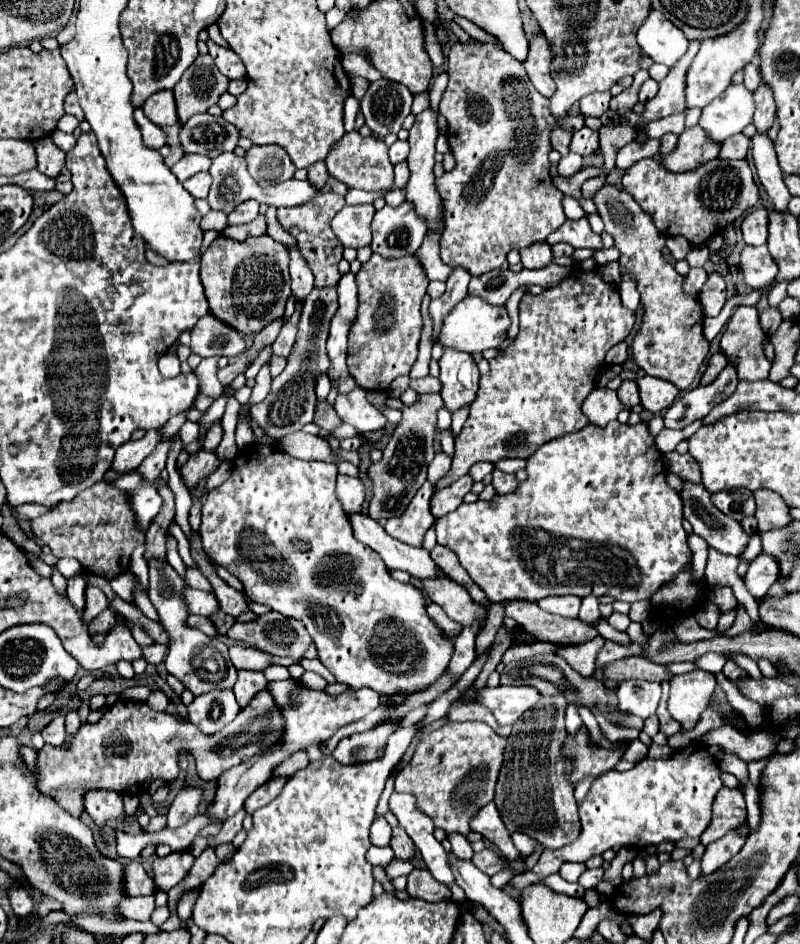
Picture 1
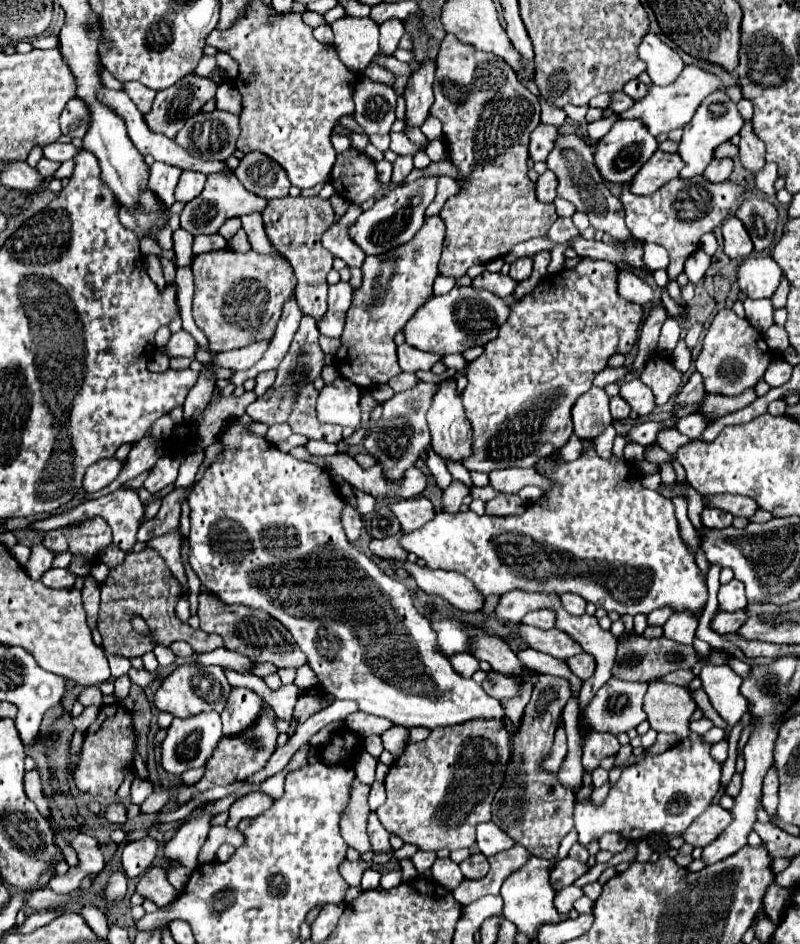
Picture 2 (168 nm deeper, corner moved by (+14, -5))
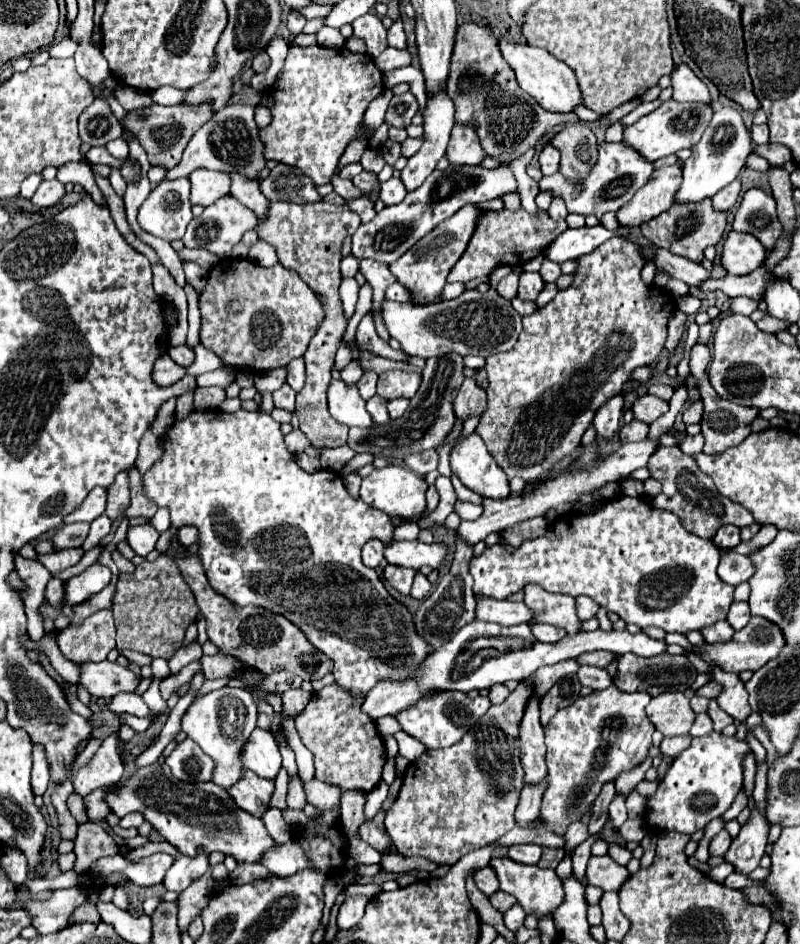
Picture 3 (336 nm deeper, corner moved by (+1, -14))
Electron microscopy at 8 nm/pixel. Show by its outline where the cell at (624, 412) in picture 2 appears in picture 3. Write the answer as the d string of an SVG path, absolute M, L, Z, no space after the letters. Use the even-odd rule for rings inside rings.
M632 419L630 423L626 423L626 425L620 429L620 433L618 433L618 437L620 437L622 443L642 441L642 439L646 439L646 435L648 435L648 425L642 423L642 421L638 421L638 419Z

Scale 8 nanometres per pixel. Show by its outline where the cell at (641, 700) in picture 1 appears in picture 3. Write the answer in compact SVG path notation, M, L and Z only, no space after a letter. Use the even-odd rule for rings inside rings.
M610 685L604 691L594 691L588 697L578 697L570 707L558 711L552 719L550 725L544 729L546 731L546 765L548 765L548 789L544 793L542 809L540 809L540 819L546 823L546 829L564 835L566 827L572 821L578 821L580 815L588 809L588 805L596 799L600 793L602 785L610 779L616 779L620 771L632 769L638 763L642 763L648 755L648 747L652 745L652 733L654 733L654 723L648 719L644 707L650 703L650 695L646 693L626 693L618 691L618 687Z

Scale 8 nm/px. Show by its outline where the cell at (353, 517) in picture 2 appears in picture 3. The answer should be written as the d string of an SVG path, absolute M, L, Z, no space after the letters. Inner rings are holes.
M372 539L364 545L362 549L362 561L368 567L378 567L382 563L382 551L384 551L384 543L378 539Z

